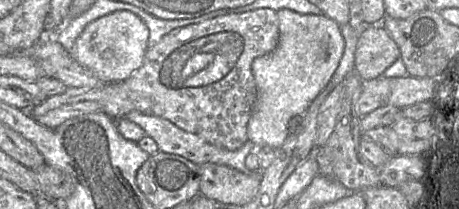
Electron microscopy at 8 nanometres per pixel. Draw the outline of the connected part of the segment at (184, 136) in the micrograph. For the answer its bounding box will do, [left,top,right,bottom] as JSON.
[125,111,264,176]

